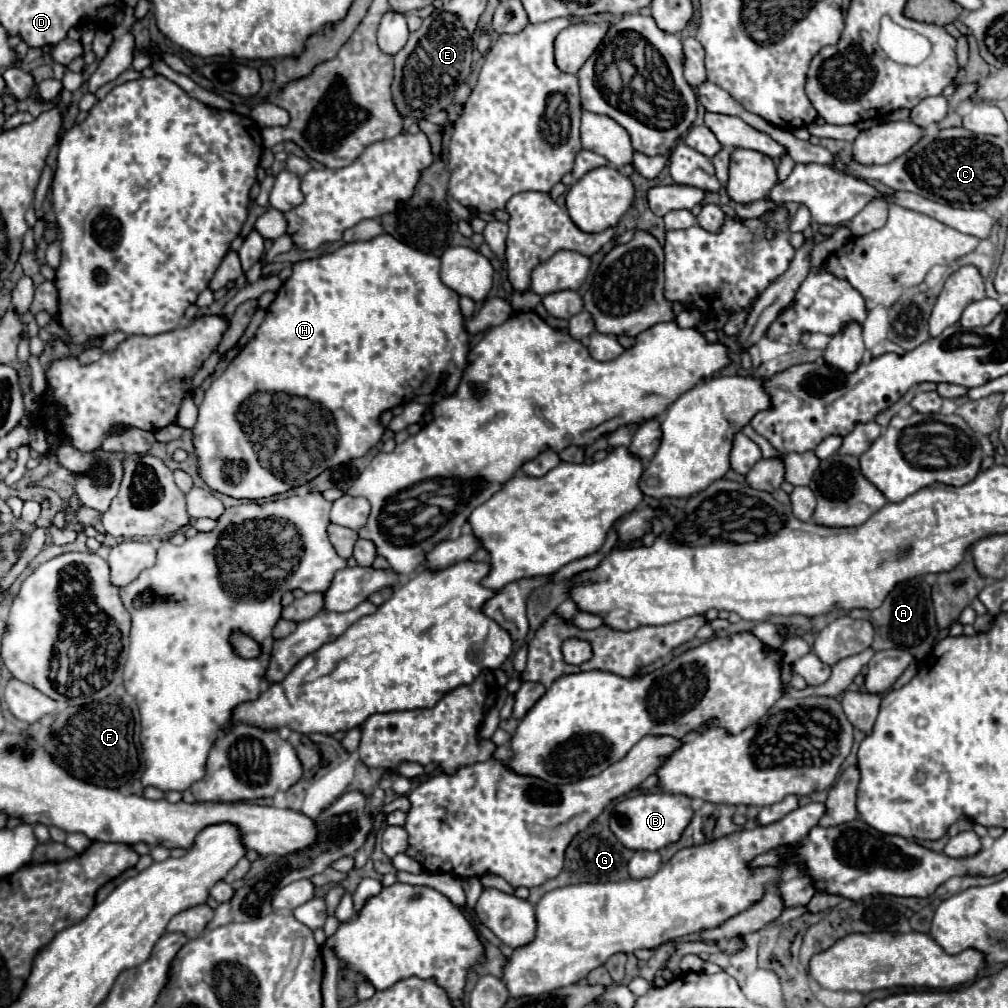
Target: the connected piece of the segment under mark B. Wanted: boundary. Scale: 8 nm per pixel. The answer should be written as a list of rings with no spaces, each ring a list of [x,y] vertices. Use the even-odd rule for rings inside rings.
[[[665,791],[659,793],[639,793],[635,797],[627,797],[615,805],[609,817],[609,829],[617,837],[617,841],[633,851],[657,851],[669,843],[675,843],[683,829],[689,825],[693,817],[691,799],[687,795],[669,795]]]

